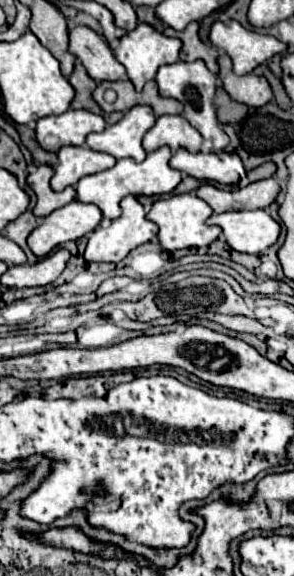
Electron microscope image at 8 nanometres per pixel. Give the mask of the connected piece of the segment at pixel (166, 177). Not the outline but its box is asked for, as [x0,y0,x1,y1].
[75,147,181,219]

